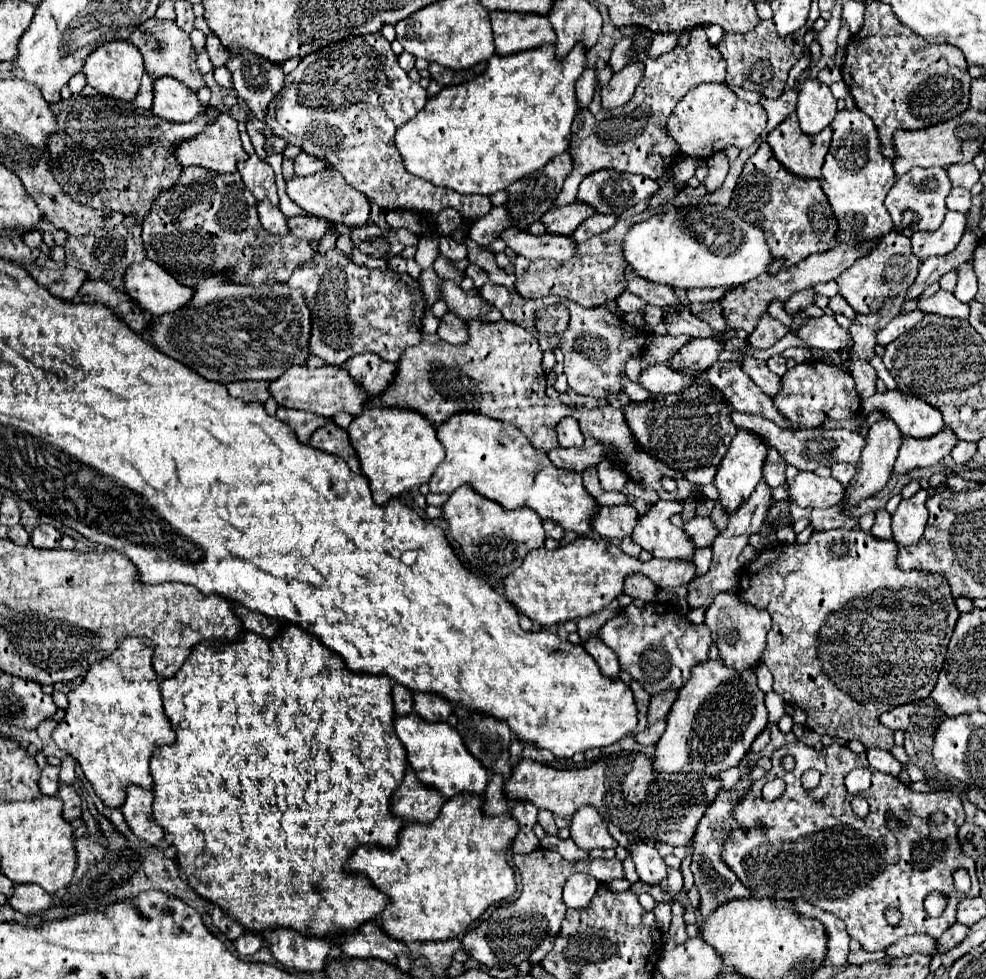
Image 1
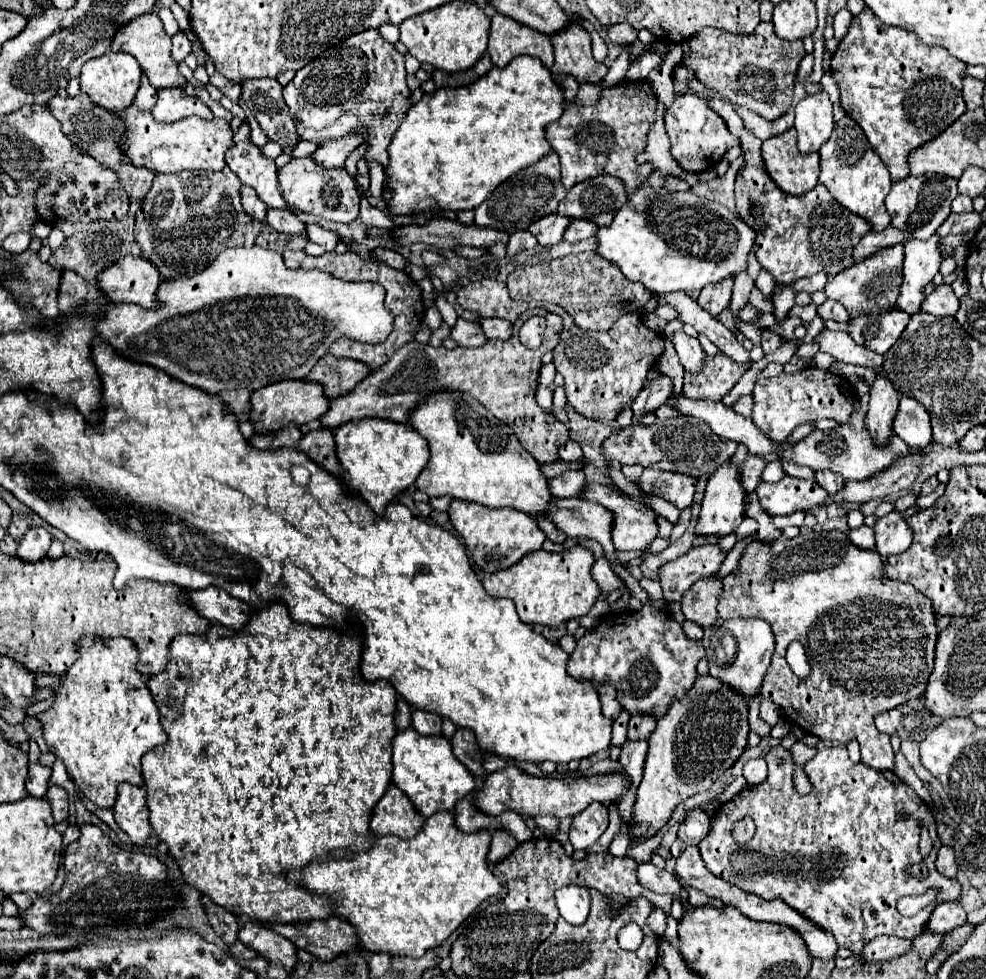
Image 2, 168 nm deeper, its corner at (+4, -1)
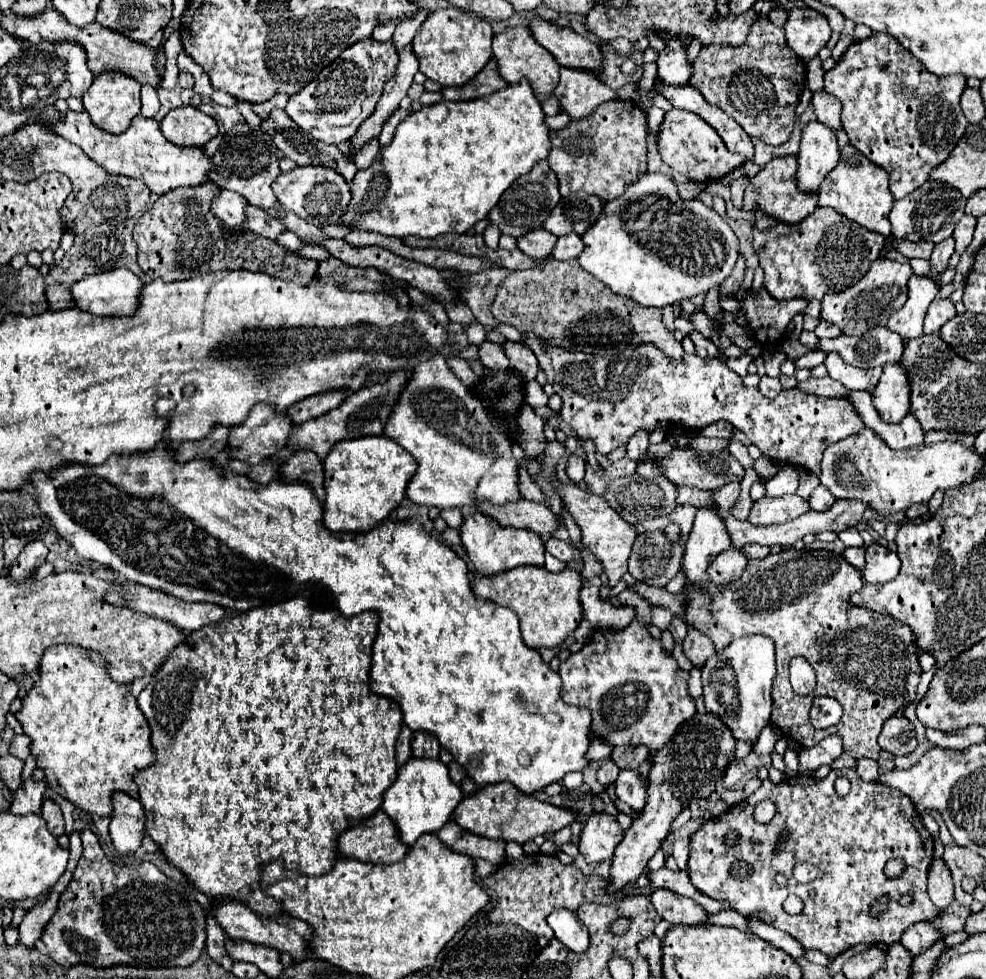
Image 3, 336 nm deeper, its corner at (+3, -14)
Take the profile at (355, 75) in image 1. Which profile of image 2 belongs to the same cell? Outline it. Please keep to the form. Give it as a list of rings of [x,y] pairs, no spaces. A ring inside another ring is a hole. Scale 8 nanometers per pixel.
[[[367,29],[327,49],[327,53],[299,69],[283,89],[283,97],[291,117],[299,123],[301,131],[305,129],[309,141],[327,143],[361,129],[367,145],[361,159],[387,165],[391,137],[411,107],[411,89],[405,77],[403,55],[377,29]]]

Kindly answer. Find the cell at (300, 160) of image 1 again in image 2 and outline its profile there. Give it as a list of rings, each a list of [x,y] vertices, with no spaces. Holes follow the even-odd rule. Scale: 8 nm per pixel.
[[[355,131],[351,133],[351,137],[343,137],[343,141],[331,141],[327,145],[319,145],[317,151],[311,153],[309,157],[319,167],[343,167],[347,155],[359,147],[359,141],[363,141],[363,133]]]

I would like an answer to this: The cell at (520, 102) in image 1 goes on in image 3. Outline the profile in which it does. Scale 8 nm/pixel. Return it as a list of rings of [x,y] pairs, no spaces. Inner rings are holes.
[[[526,82],[508,84],[504,90],[488,94],[488,98],[476,98],[472,102],[442,100],[432,106],[422,106],[396,128],[392,142],[380,148],[370,168],[356,172],[350,182],[352,200],[340,222],[350,230],[378,232],[396,238],[436,238],[446,232],[464,234],[476,222],[484,220],[504,190],[516,178],[528,174],[548,152],[550,138],[544,112]]]

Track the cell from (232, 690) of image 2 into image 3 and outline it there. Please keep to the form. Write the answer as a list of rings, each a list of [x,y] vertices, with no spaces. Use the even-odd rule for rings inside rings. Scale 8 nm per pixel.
[[[308,584],[304,586],[302,594],[290,598],[286,602],[258,606],[242,616],[228,616],[214,626],[204,626],[192,632],[182,646],[174,648],[164,666],[158,666],[146,688],[138,696],[138,706],[148,720],[152,730],[152,748],[156,752],[156,760],[152,766],[136,772],[134,782],[138,786],[140,802],[146,814],[146,830],[148,836],[160,846],[166,854],[168,862],[182,870],[188,880],[206,896],[210,898],[236,898],[250,906],[254,912],[262,916],[278,916],[280,904],[264,896],[260,890],[260,866],[280,860],[286,868],[296,870],[304,876],[320,876],[328,872],[340,854],[336,854],[336,834],[358,822],[360,818],[368,818],[380,808],[382,794],[392,786],[398,774],[396,758],[394,758],[394,744],[402,730],[400,708],[390,698],[372,694],[370,690],[370,662],[372,662],[372,644],[378,634],[378,614],[376,612],[362,612],[356,616],[344,616],[342,612],[334,610],[332,604],[322,602],[322,606],[314,604],[318,588]]]

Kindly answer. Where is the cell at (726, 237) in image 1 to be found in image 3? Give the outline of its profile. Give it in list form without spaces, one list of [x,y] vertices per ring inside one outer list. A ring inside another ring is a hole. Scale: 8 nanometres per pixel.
[[[660,172],[640,174],[620,198],[606,202],[600,218],[582,234],[582,242],[584,250],[576,260],[586,272],[612,288],[612,292],[654,308],[664,308],[720,286],[730,276],[738,258],[738,238],[726,220],[700,200],[678,198],[674,180]]]

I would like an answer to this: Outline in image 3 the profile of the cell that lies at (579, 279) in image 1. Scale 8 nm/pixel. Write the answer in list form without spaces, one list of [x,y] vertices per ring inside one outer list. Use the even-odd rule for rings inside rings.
[[[550,260],[542,268],[510,272],[498,286],[490,308],[492,316],[520,332],[534,332],[550,346],[592,356],[612,356],[632,344],[654,344],[670,358],[682,358],[682,344],[666,330],[662,312],[640,306],[628,296],[614,294],[598,278],[592,278],[576,260]]]

